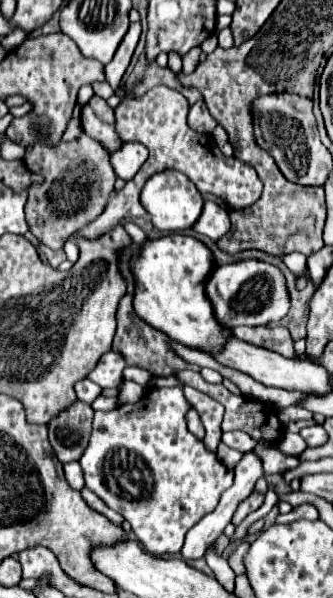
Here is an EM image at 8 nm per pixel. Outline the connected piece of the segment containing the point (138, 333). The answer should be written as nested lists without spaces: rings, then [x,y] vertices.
[[[126,293],[120,301],[120,307],[118,307],[118,313],[116,313],[116,319],[118,319],[118,331],[116,331],[116,337],[114,337],[114,343],[112,343],[112,351],[122,355],[126,359],[128,365],[136,365],[136,367],[142,367],[142,369],[148,369],[152,375],[158,375],[158,377],[166,377],[166,375],[172,375],[172,373],[178,373],[182,369],[192,369],[192,371],[200,371],[198,365],[192,365],[188,361],[184,361],[170,345],[170,337],[166,337],[162,331],[150,327],[148,323],[144,323],[142,319],[136,317],[134,313],[134,307],[132,307],[132,293]]]

